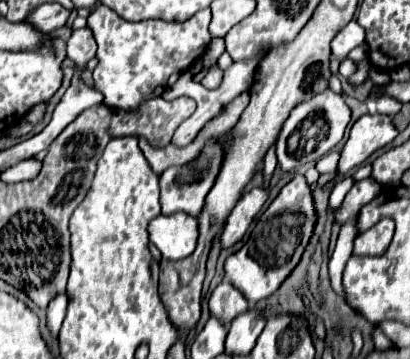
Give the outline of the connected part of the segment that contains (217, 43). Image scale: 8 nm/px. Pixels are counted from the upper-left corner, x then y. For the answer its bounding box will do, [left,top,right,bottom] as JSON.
[193,38,225,82]

